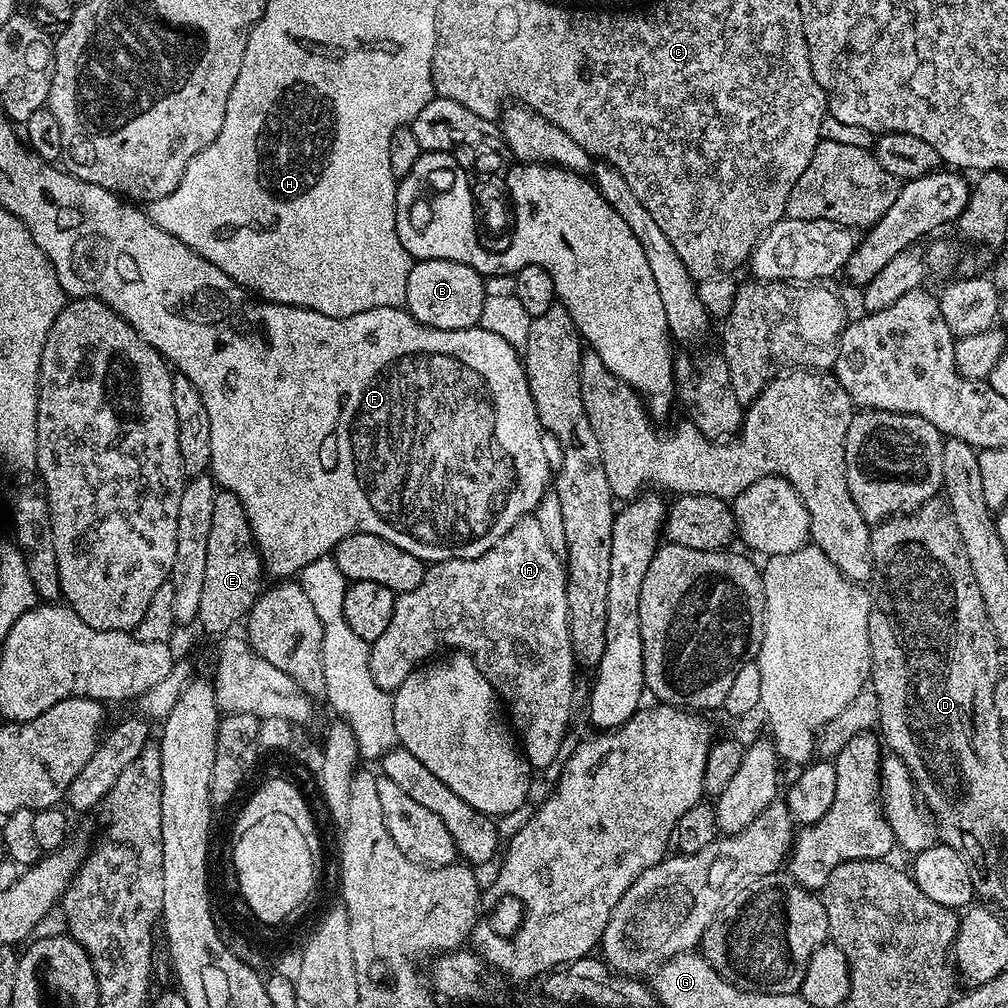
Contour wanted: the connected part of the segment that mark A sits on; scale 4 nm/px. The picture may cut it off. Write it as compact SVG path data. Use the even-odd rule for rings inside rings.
M535 515L523 516L491 550L476 558L454 558L453 560L437 560L427 565L422 582L414 586L414 590L399 593L394 602L394 614L390 614L390 626L386 632L370 644L370 674L374 682L383 692L392 694L406 682L406 678L416 668L421 667L429 658L435 657L439 648L464 652L478 666L478 670L490 682L496 695L500 697L515 735L522 741L522 751L533 769L548 768L556 759L559 761L560 747L564 744L564 735L568 732L568 723L572 720L572 691L576 688L576 668L578 661L576 653L572 651L572 639L568 629L568 573L562 556L555 553L546 542L546 537L541 527L538 526Z

